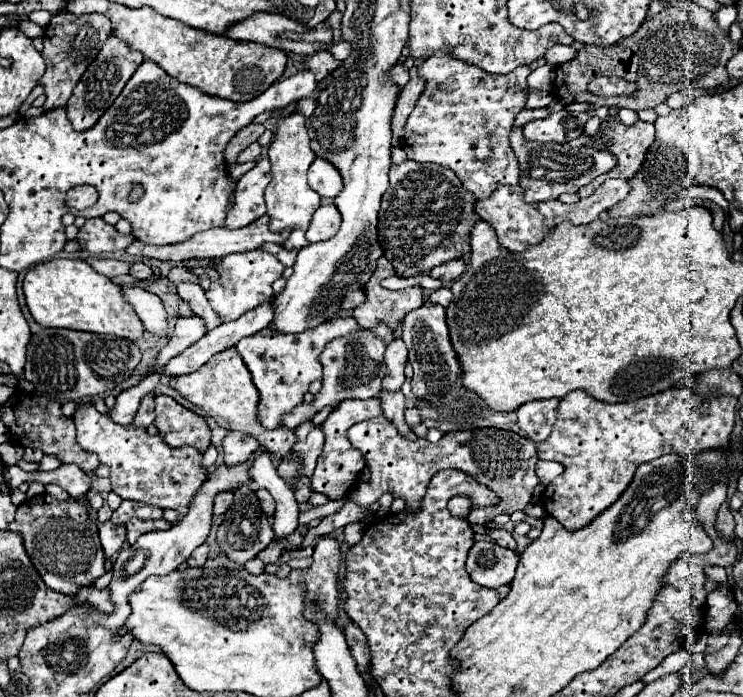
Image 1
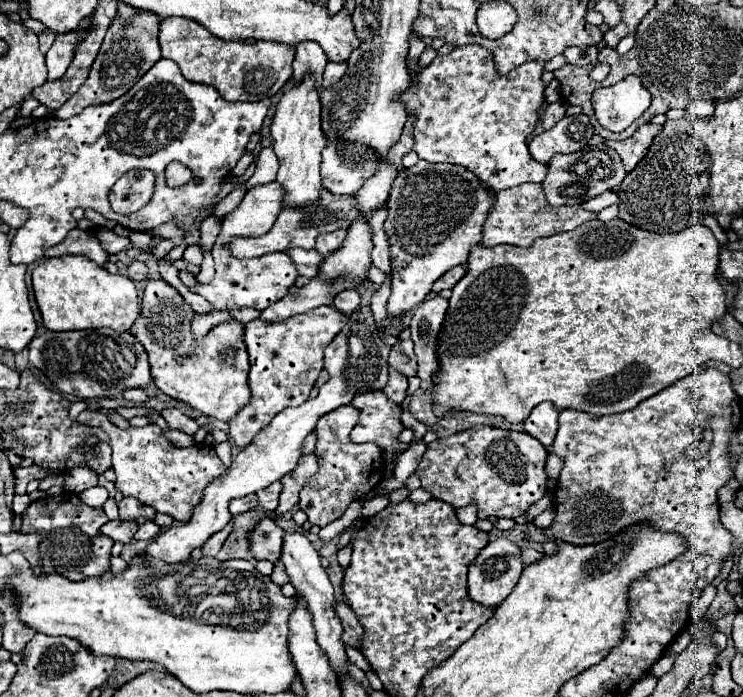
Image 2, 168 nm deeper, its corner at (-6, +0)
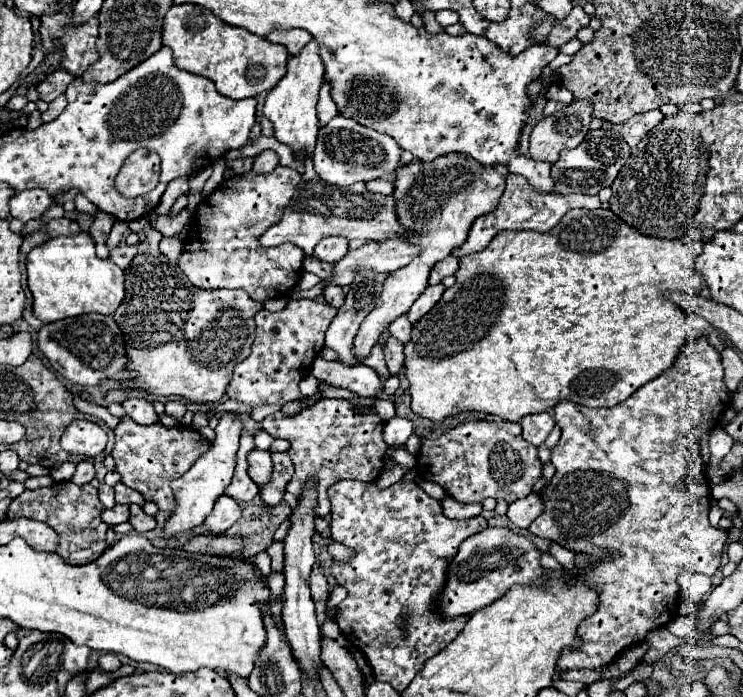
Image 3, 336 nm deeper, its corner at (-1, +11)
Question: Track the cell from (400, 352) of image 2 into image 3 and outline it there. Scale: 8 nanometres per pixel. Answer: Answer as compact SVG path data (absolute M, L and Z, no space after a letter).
M405 314L399 316L395 322L391 322L389 334L391 334L393 338L397 338L401 344L407 344L407 342L411 340L411 324L409 324L409 320L407 320Z

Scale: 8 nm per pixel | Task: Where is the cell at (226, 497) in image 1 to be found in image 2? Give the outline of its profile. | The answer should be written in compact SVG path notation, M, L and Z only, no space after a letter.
M256 495L232 499L232 503L230 503L230 513L232 513L232 515L240 515L240 513L246 513L246 511L252 511L256 505L258 505L258 497L256 497Z

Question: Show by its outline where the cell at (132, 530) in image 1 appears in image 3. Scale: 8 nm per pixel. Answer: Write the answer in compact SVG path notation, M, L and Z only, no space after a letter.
M131 504L131 518L129 518L129 524L133 526L135 532L147 532L147 530L153 530L153 528L155 528L155 518L147 516L141 506Z

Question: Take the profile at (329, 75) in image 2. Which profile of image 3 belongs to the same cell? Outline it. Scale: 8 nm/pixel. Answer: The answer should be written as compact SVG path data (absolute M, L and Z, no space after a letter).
M323 80L321 90L319 90L319 102L317 102L317 112L319 112L319 122L325 126L333 116L337 116L337 106L331 100L331 82Z

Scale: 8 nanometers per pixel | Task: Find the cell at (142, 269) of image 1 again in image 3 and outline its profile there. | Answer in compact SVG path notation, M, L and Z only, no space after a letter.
M117 246L117 248L113 248L111 252L109 252L109 258L119 266L119 268L129 268L129 264L131 264L131 260L135 258L135 254L137 254L137 246Z

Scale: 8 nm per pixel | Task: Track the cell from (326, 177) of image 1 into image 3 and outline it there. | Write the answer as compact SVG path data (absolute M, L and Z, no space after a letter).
M335 116L327 126L319 130L315 146L315 172L327 182L337 186L349 186L353 182L367 182L393 174L401 158L401 148L387 134L381 134L373 128L367 128L351 118Z

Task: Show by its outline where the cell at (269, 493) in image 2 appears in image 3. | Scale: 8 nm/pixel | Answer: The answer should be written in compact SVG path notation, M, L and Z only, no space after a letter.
M251 450L249 456L249 476L251 480L263 488L265 484L271 482L273 476L273 462L271 462L271 452L259 452L259 450Z

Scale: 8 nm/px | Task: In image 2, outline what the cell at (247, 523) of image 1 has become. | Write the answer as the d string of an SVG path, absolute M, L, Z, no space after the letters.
M262 519L250 535L250 551L254 559L266 559L278 563L282 543L284 543L284 531L272 519Z

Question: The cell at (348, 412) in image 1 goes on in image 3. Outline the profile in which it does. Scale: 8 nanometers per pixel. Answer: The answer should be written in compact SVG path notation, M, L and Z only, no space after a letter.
M323 398L311 408L305 408L299 412L299 416L279 416L275 412L273 416L267 416L261 426L271 432L271 436L285 438L291 442L291 460L295 464L295 474L291 482L287 484L287 492L293 496L301 496L305 484L313 480L315 490L321 492L321 498L317 498L315 504L315 516L327 516L329 514L329 498L327 488L343 478L355 478L363 482L375 482L379 474L383 472L383 456L388 446L383 440L384 422L373 410L372 414L357 414L353 410L353 404L349 400L329 400Z

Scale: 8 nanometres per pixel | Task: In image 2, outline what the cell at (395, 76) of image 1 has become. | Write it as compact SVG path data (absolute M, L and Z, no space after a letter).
M414 33L410 35L410 53L408 53L408 59L410 61L414 61L414 59L418 59L420 55L422 55L422 51L424 51L424 43L422 43L422 39L420 37L416 37Z

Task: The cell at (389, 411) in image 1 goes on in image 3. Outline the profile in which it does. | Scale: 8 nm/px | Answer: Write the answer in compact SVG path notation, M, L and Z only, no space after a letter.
M389 336L385 340L385 362L389 368L389 374L399 374L403 370L403 344L399 344L399 340L395 340L393 336Z

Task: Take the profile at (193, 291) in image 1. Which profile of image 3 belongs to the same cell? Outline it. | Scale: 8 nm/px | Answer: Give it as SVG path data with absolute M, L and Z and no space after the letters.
M163 238L163 240L159 242L159 250L161 250L161 254L163 254L169 262L177 264L177 262L179 262L179 256L181 256L181 252L183 252L183 240L181 240L181 238Z

